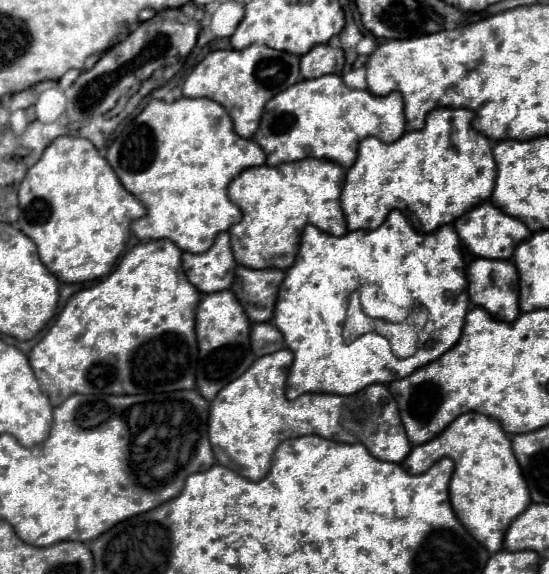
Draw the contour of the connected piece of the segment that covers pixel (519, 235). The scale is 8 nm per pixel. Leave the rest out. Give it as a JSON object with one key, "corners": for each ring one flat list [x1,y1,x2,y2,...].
{"corners":[[482,202,480,206,472,208,464,216,460,216,454,222,454,228,456,228,460,240,466,244,466,248,472,254,476,254,480,258,502,258,502,260,508,260,512,256,514,248,520,242,524,242,526,238,530,238,530,234,532,234,524,222,500,212,500,208,496,208,492,202]]}

